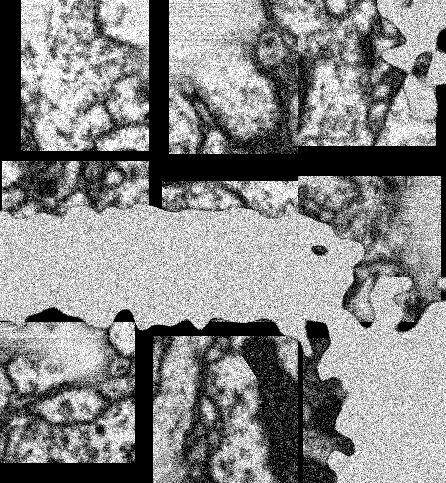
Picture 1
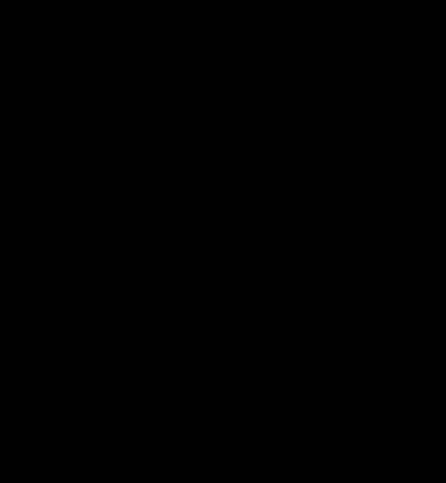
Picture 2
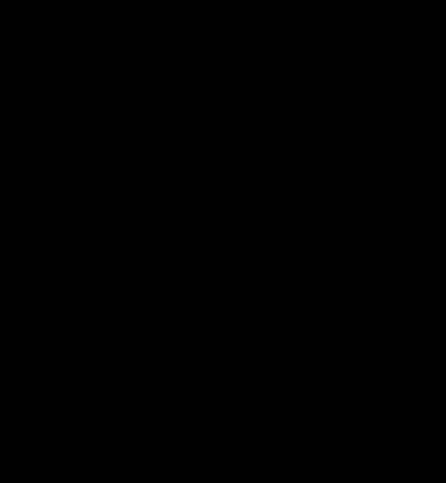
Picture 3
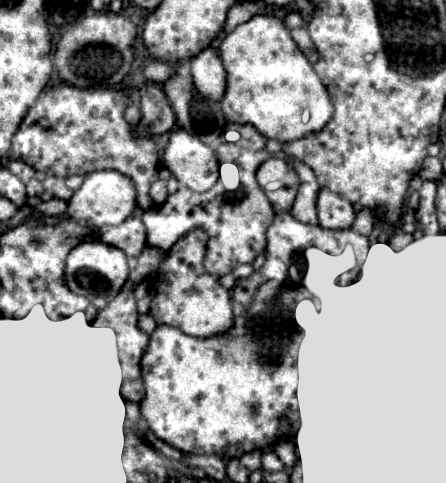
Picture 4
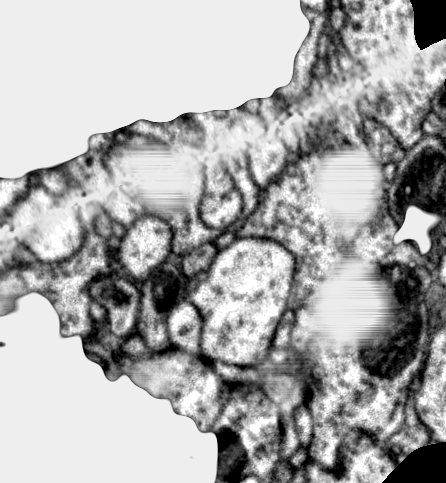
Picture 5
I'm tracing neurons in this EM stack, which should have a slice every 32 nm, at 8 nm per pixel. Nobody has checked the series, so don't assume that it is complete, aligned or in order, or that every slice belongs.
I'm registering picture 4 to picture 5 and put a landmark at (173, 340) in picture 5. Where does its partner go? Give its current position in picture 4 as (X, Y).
(195, 64)

